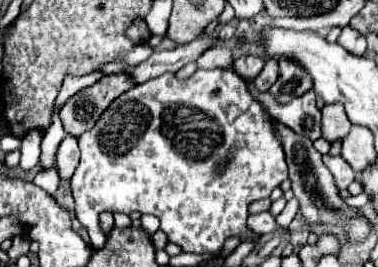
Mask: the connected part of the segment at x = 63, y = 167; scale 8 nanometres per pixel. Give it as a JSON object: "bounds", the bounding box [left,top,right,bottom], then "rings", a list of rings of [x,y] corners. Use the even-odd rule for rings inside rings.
{"bounds":[58,135,80,179],"rings":[[[66,135],[64,141],[58,147],[58,173],[62,179],[68,179],[74,175],[74,169],[78,167],[80,161],[80,149],[78,149],[78,141],[72,135]]]}

